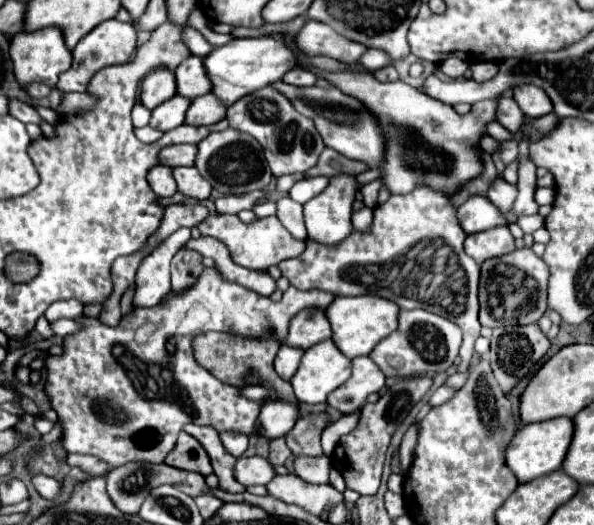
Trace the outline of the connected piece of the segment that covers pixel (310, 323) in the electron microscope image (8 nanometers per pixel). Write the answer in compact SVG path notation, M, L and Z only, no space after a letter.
M303 309L303 313L297 313L297 317L291 319L285 345L305 351L329 337L331 337L331 325L325 317L325 311Z

